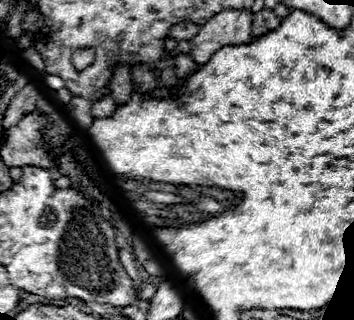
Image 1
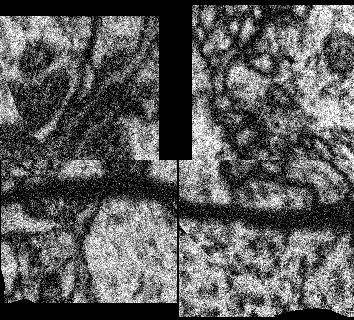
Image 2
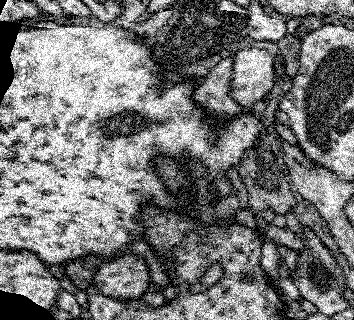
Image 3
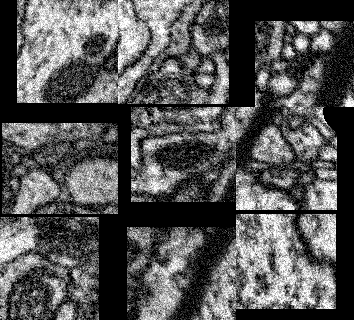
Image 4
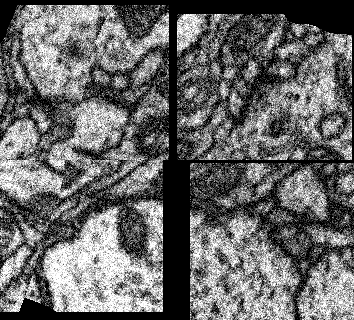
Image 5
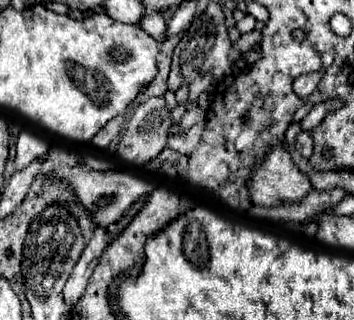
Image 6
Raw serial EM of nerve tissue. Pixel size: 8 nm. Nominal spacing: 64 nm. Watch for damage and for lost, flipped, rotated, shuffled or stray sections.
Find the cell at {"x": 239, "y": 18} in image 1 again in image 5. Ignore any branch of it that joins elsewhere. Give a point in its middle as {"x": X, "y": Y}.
{"x": 302, "y": 192}

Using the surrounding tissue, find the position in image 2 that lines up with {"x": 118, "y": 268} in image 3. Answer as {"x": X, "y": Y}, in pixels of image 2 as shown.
{"x": 307, "y": 186}

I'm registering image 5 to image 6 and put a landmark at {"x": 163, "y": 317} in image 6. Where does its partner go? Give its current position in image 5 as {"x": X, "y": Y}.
{"x": 90, "y": 295}

